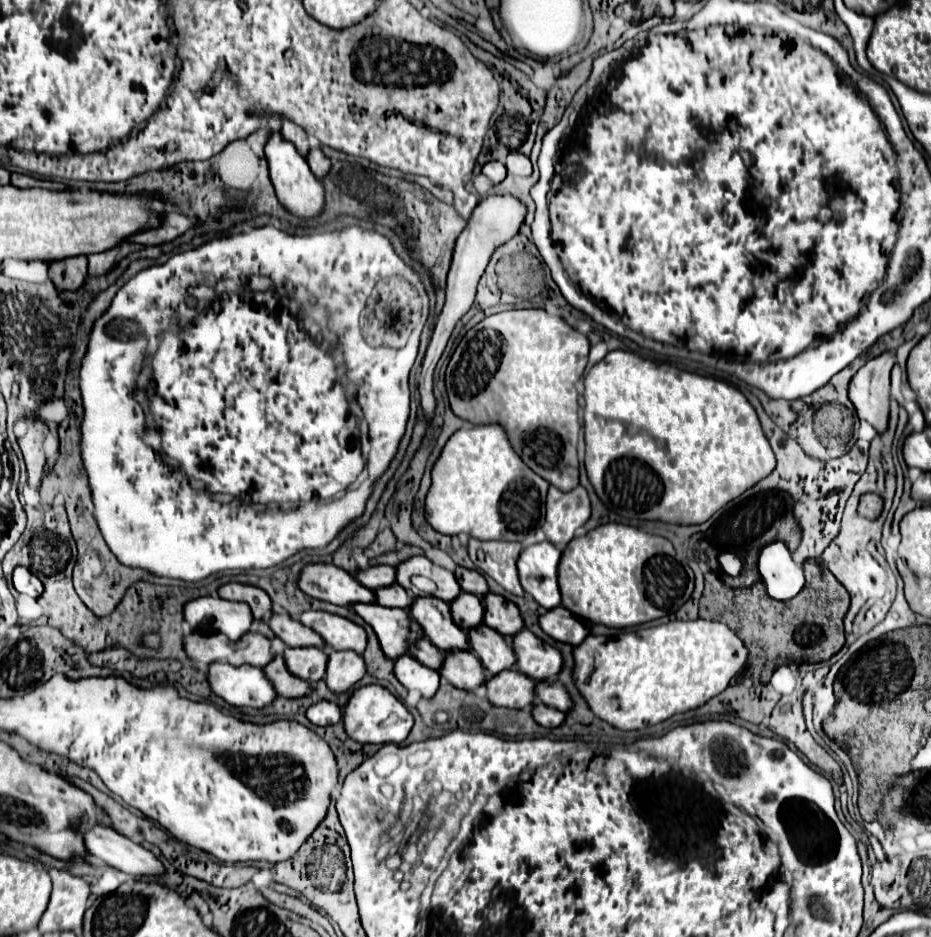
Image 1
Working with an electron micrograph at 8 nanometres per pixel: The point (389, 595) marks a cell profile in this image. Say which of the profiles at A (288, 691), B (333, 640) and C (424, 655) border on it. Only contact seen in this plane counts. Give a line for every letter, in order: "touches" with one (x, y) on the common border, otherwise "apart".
A: apart
B: apart
C: apart

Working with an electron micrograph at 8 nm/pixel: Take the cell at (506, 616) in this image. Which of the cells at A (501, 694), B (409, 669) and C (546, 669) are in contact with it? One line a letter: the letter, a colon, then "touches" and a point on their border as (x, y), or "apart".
A: apart
B: apart
C: touches (517, 633)

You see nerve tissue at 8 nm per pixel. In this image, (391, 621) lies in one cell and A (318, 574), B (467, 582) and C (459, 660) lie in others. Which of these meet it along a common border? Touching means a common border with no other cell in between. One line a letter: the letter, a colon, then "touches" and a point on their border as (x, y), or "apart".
A: touches (365, 603)
B: apart
C: apart

